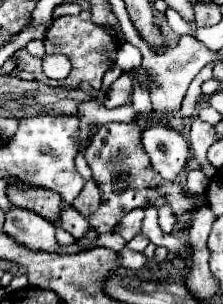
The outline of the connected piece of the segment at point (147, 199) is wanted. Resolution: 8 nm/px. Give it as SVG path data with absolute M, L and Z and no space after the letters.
M132 120L128 124L110 122L110 124L104 124L94 134L94 140L84 150L86 162L92 168L94 180L98 180L98 184L102 188L102 204L88 218L90 226L96 228L98 234L112 232L114 226L116 226L116 222L126 212L130 212L132 208L138 208L138 206L144 208L144 206L150 206L150 204L160 206L164 202L168 202L172 206L172 212L178 216L180 222L184 222L186 226L190 226L190 216L184 216L184 214L192 212L194 200L188 200L184 196L184 190L182 190L180 184L162 180L150 168L150 160L146 160L146 154L142 152L142 146L140 146L140 136L142 136L142 130L138 126L138 120Z

